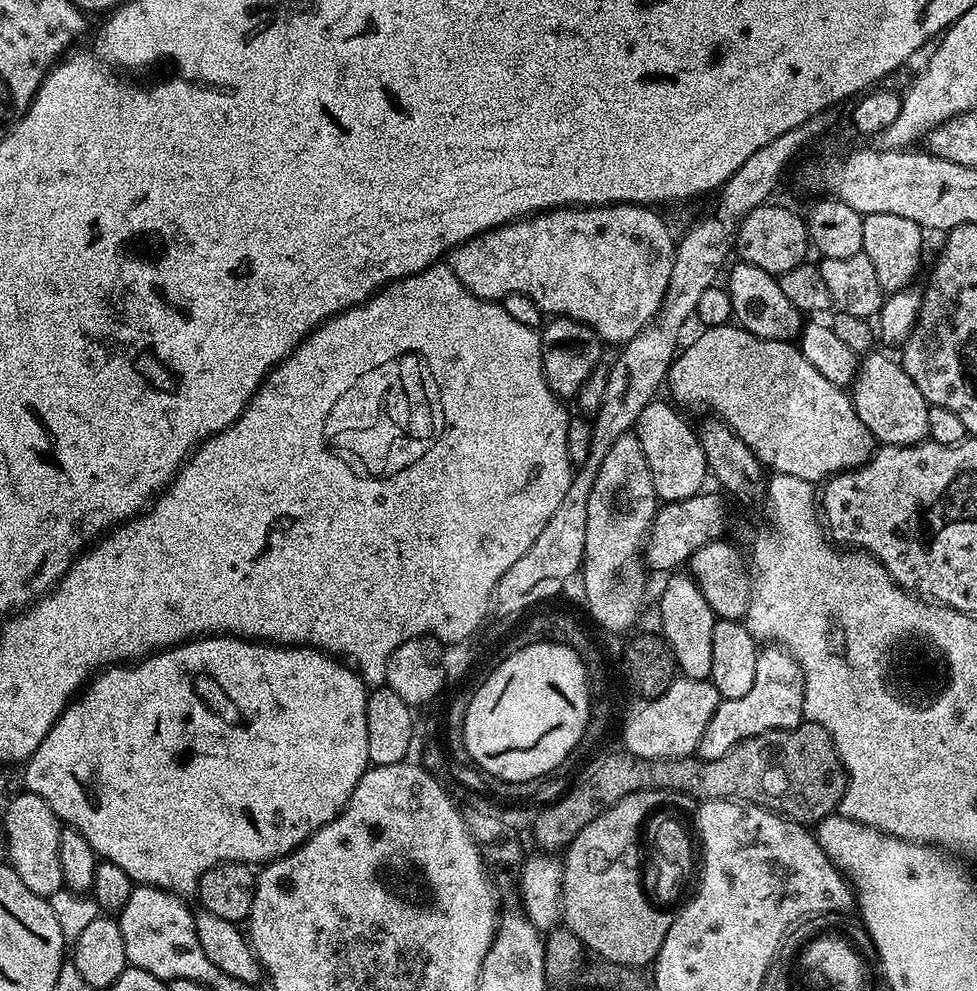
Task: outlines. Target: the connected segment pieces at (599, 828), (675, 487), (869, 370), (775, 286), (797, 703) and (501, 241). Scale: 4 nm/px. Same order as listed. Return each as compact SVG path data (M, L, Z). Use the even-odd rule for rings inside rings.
M655 788L632 792L605 812L599 812L563 853L564 877L560 883L563 919L566 927L578 934L585 949L597 952L601 961L644 968L655 961L666 938L669 913L649 899L642 883L642 829L657 811L655 808L667 800L676 807L673 809L684 814L695 813L698 807L697 801L685 792Z
M655 398L638 414L634 435L640 439L642 454L646 454L657 497L664 502L685 500L701 491L705 487L704 479L709 479L706 454L700 445L697 429L691 428L671 403L663 404L661 400Z
M867 353L857 365L856 377L850 388L852 404L862 424L870 430L873 439L881 445L914 445L923 443L928 437L928 400L922 397L918 386L906 374L903 365L878 354Z
M736 262L728 272L726 287L732 303L735 323L750 334L767 340L795 341L802 327L802 313L786 298L779 279L773 273L762 270L753 264Z
M764 646L758 654L758 670L754 670L754 686L743 698L721 700L714 710L714 718L706 722L695 755L701 760L722 758L738 742L774 730L796 728L804 719L804 675L783 646Z
M643 204L550 208L470 238L452 249L450 267L479 300L500 302L506 294L526 294L549 317L568 316L594 329L605 345L623 346L654 318L674 266L677 241L656 212Z

